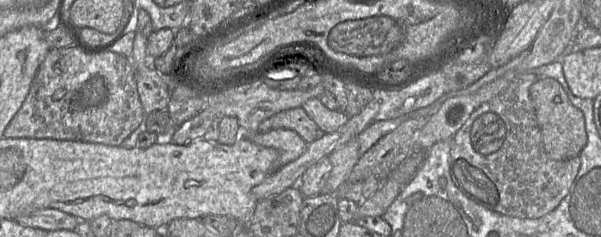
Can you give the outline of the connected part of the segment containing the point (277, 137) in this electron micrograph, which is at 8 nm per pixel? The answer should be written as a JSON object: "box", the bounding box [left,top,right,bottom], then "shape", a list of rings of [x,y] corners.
{"box":[243,129,308,168],"shape":[[[289,129],[271,130],[266,133],[243,133],[243,136],[257,145],[278,150],[278,168],[299,158],[308,146],[300,135]]]}

